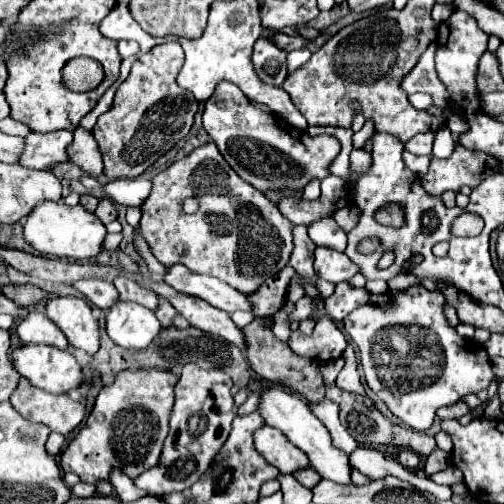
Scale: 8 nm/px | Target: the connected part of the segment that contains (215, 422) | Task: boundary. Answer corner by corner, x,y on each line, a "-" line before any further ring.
195,364
183,366
181,378
175,386
175,404
169,422
171,430
163,444
163,454
155,468
143,472
139,478
133,480
135,486
159,496
163,492
167,494
185,490
201,478
201,474
211,466
211,460
219,454
231,432
231,422
235,416
231,386
231,376
227,376
219,368
203,370

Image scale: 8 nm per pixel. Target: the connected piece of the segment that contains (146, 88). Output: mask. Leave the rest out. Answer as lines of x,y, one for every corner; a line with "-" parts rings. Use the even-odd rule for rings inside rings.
177,42
159,44
133,64
129,78
115,94
113,106
99,116
91,132
99,144
107,178
133,180
141,176
161,154
189,134
199,102
175,82
181,66
183,50

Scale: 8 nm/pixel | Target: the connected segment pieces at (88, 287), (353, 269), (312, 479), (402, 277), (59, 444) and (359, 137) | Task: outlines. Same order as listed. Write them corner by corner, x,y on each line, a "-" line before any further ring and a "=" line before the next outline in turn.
79,280
75,282
75,288
105,312
111,308
111,304
115,304
115,300
119,300
117,288
105,280
=
315,248
315,274
331,284
339,284
349,280
359,272
357,264
351,262
345,254
329,250
329,248
=
313,468
299,470
299,472
295,472
293,476
295,476
295,480
297,480
299,484
303,484
305,488
313,488
313,486
321,480
321,478
319,478
319,474
317,474
317,472
313,472
=
401,272
389,282
389,290
407,290
413,284
419,284
419,278
411,272
=
51,434
45,448
47,448
47,452
49,452
51,456
57,456
57,454
61,452
61,448
63,448
63,442
65,442
65,438
63,438
61,434
=
367,120
361,130
353,135
353,146
355,148
363,148
367,139
375,132
373,122

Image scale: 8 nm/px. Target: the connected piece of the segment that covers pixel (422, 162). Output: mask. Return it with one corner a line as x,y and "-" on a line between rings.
407,151
403,152
403,160
406,166
417,176
423,176
428,172
428,168
430,165
430,157
429,156
416,156
408,153

